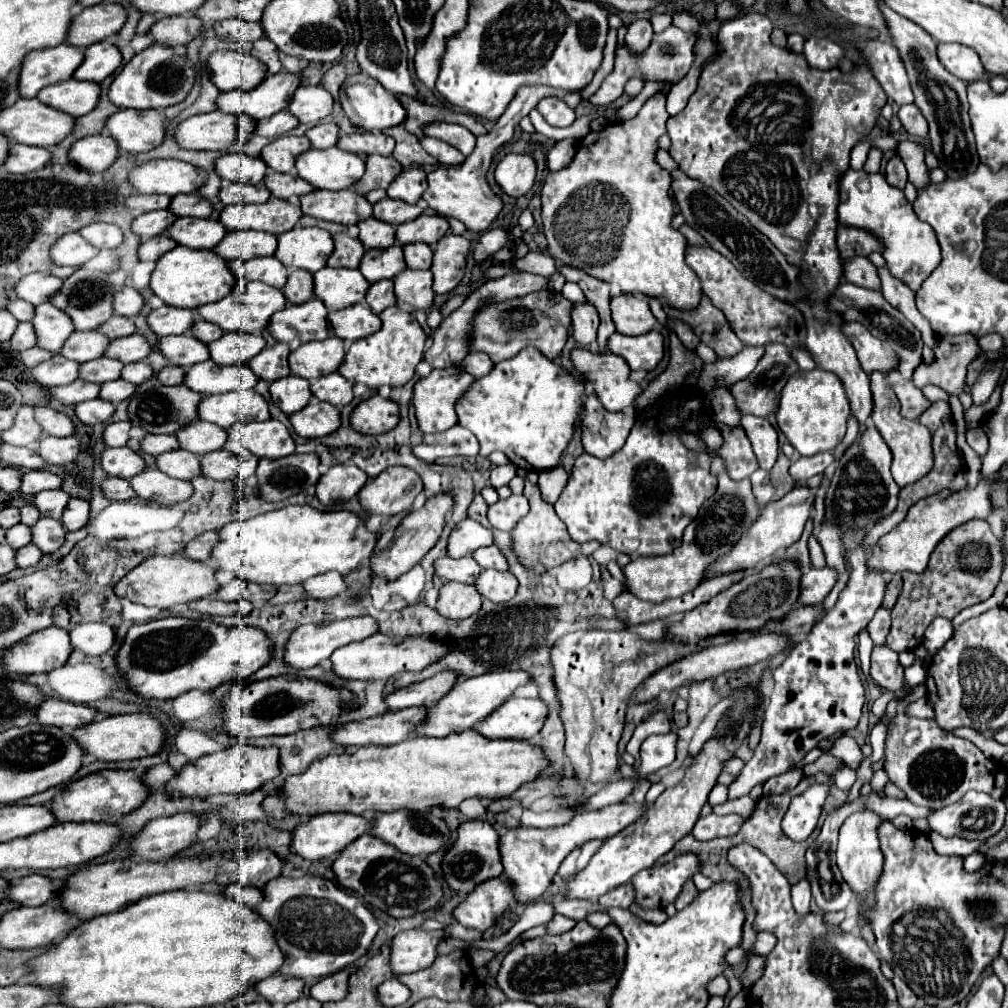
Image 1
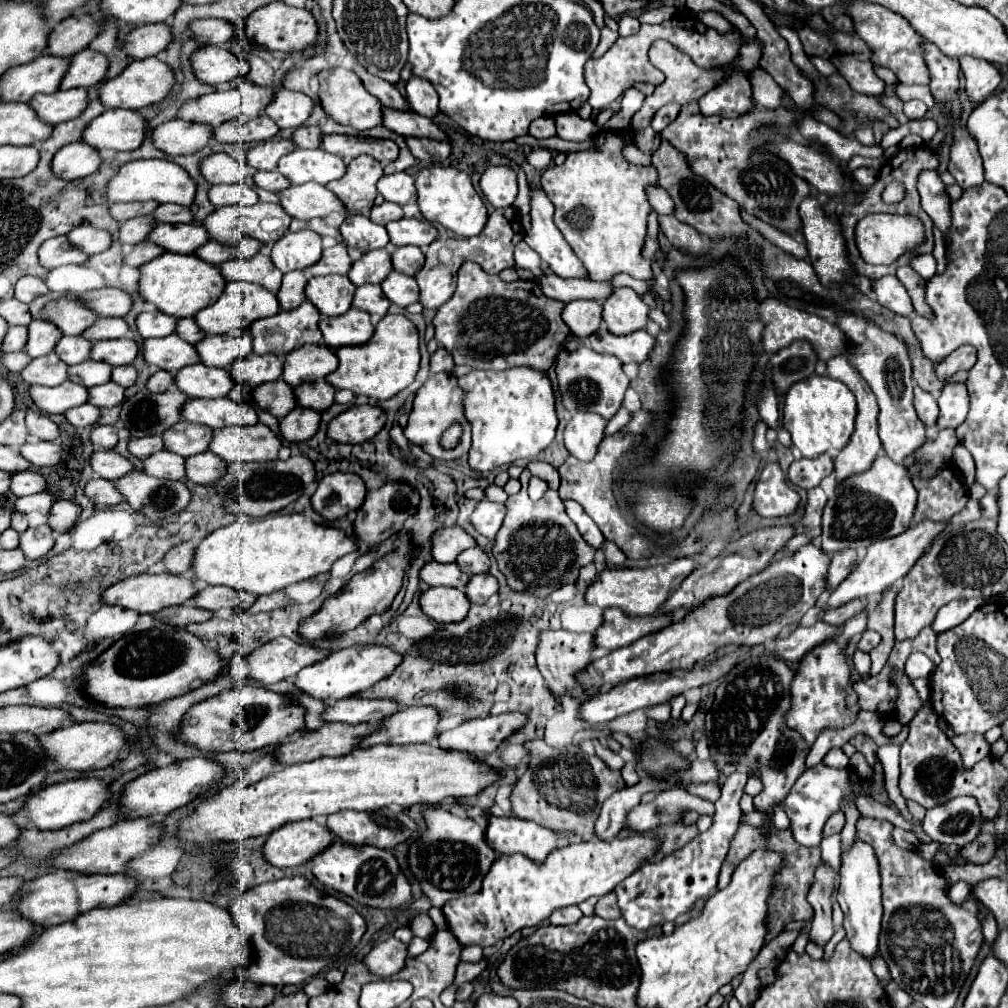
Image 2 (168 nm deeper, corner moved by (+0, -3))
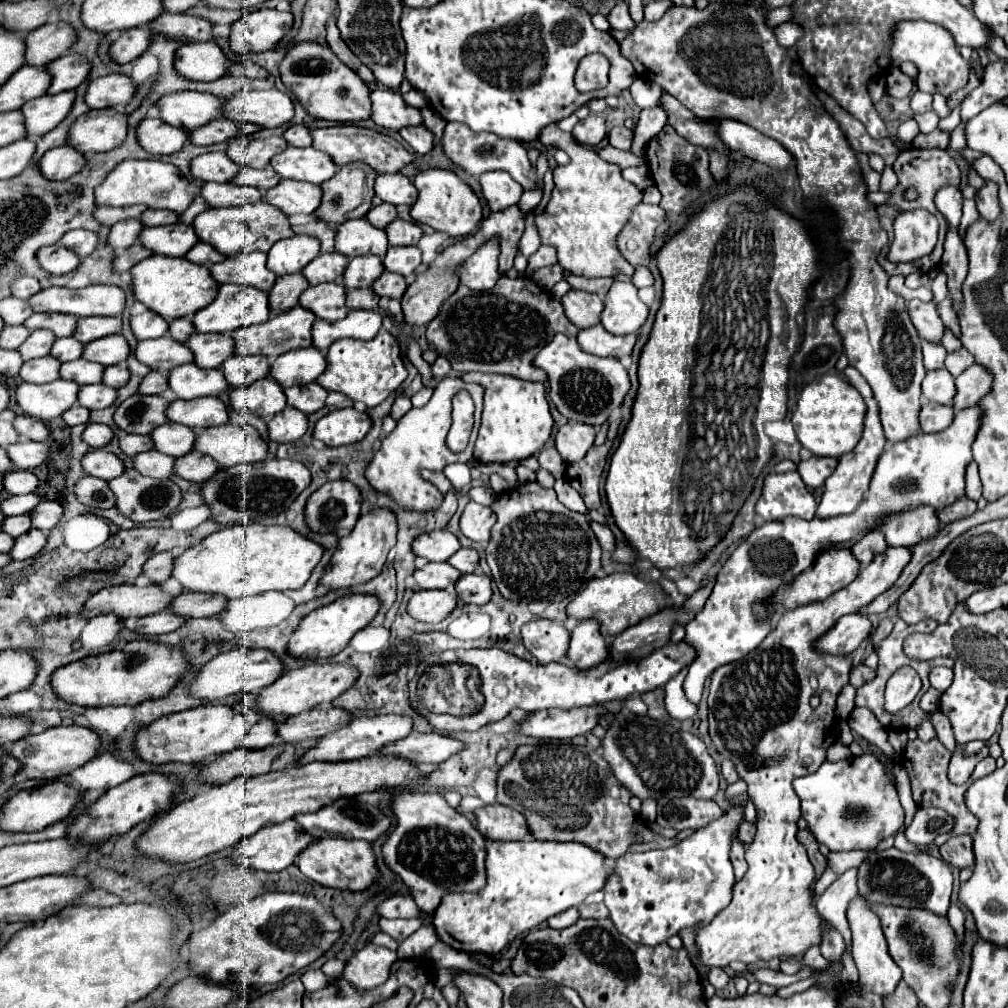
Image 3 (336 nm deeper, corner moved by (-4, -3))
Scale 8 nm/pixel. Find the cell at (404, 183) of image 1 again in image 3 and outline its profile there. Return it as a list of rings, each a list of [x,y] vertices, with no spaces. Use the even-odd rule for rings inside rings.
[[[400,172],[396,174],[380,174],[376,178],[376,196],[380,196],[384,202],[390,204],[408,204],[412,206],[418,192],[414,188],[414,184]]]

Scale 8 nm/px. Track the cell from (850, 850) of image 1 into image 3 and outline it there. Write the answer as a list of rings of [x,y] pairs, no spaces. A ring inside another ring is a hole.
[[[856,896],[856,898],[850,900],[846,916],[848,916],[850,930],[852,930],[852,944],[854,944],[852,956],[854,956],[854,962],[858,966],[858,972],[860,972],[860,986],[864,990],[880,994],[880,996],[892,994],[894,988],[896,988],[896,984],[902,978],[902,972],[894,964],[892,956],[888,954],[888,944],[886,944],[886,938],[884,938],[878,914],[872,912],[872,906],[870,906],[868,900],[864,900],[862,896]]]

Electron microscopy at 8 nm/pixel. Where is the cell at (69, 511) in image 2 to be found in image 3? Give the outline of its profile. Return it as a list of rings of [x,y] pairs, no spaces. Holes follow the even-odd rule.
[[[40,502],[30,514],[32,526],[38,530],[52,530],[64,514],[64,508],[58,502]]]

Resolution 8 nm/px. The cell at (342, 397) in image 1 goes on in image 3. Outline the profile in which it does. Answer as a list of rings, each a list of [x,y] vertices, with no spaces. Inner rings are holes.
[[[318,382],[286,388],[284,392],[288,398],[288,406],[294,406],[306,414],[312,414],[312,412],[324,408],[326,398],[328,398],[328,390],[324,390]]]

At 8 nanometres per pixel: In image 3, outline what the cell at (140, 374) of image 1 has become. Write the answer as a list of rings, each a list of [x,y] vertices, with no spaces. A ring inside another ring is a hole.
[[[122,362],[122,364],[116,364],[116,366],[108,366],[104,370],[104,380],[102,382],[118,390],[118,388],[126,386],[128,380],[130,380],[130,372],[128,372],[126,362]]]

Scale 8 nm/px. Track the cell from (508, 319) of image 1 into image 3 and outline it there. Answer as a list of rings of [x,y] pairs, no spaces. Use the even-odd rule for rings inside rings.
[[[502,276],[496,286],[486,292],[474,292],[460,286],[442,304],[440,314],[426,330],[428,348],[446,356],[456,372],[496,372],[530,382],[548,380],[546,372],[534,366],[534,356],[556,334],[576,336],[578,328],[564,316],[560,300],[524,276],[516,280]]]

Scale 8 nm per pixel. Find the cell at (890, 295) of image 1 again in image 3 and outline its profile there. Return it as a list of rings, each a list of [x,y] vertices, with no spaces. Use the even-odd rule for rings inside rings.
[[[963,347],[952,353],[948,353],[945,359],[946,369],[956,378],[966,368],[974,364],[973,356]]]

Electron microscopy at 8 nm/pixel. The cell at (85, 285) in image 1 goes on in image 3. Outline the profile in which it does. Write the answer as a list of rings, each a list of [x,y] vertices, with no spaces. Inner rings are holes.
[[[32,314],[24,326],[30,330],[36,328],[48,328],[52,330],[58,338],[60,336],[72,336],[74,328],[78,324],[78,316],[70,316],[70,314]]]

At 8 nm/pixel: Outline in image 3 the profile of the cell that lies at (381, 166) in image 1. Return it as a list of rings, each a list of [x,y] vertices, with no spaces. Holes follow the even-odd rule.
[[[348,164],[348,166],[338,168],[338,172],[320,186],[322,188],[322,204],[316,210],[318,218],[324,222],[338,222],[338,224],[352,220],[352,218],[364,218],[368,214],[368,210],[372,208],[376,176],[378,174],[366,164]]]

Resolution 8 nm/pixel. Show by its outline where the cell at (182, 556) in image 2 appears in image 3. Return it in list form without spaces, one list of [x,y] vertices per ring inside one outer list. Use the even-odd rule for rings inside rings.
[[[162,552],[154,554],[144,564],[144,574],[148,574],[148,578],[156,584],[164,584],[172,576],[172,568],[174,568],[174,556],[170,552]]]

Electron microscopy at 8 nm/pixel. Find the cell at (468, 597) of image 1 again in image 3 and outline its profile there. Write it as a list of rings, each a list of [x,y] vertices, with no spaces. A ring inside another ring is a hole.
[[[418,590],[408,602],[408,612],[420,622],[438,624],[448,618],[456,606],[456,594],[450,594],[446,590]]]

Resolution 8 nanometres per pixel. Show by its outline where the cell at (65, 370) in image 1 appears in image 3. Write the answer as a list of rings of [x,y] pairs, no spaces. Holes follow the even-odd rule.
[[[44,356],[44,358],[36,358],[36,360],[28,360],[24,362],[22,370],[20,370],[20,378],[24,382],[34,382],[34,384],[46,384],[52,380],[60,378],[60,360],[54,360],[54,356]]]

